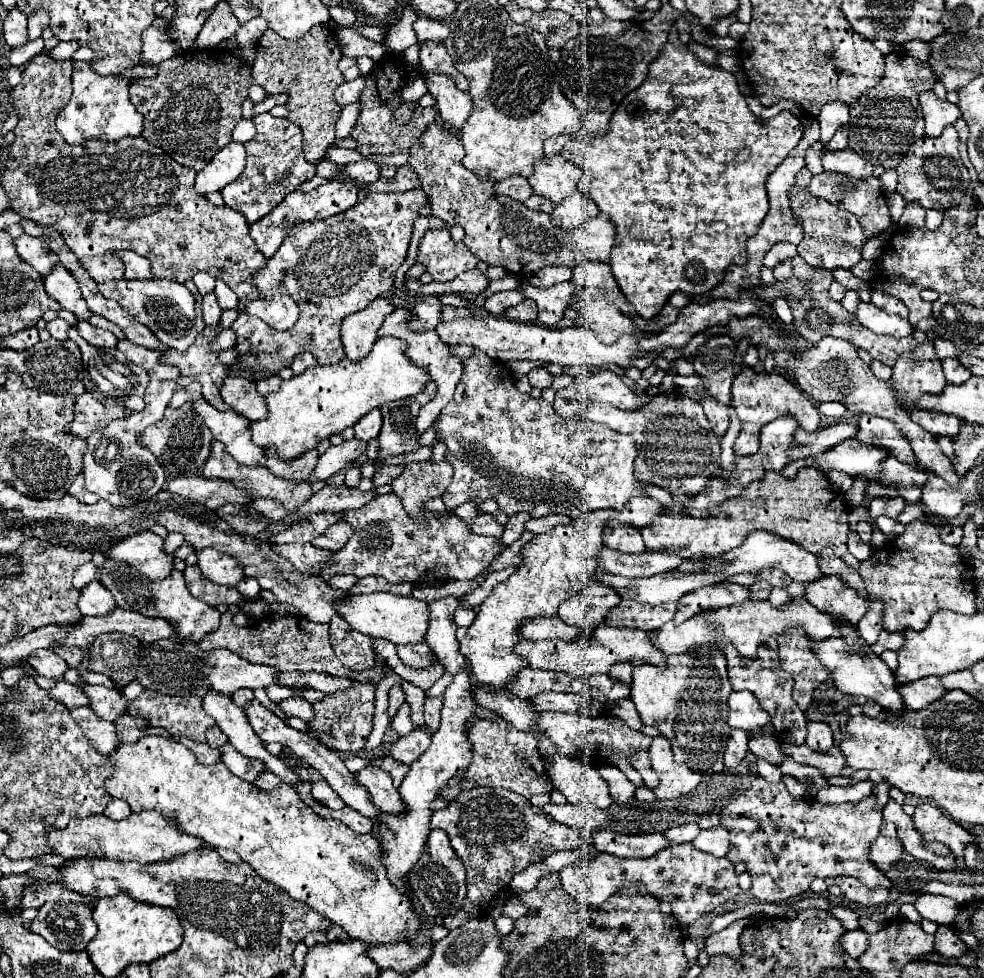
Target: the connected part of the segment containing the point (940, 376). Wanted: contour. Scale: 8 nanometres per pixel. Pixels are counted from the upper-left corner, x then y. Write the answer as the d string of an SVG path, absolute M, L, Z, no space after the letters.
M931 340L917 344L913 350L899 356L893 366L893 384L899 390L897 400L911 406L913 400L931 392L939 394L945 388L945 374Z

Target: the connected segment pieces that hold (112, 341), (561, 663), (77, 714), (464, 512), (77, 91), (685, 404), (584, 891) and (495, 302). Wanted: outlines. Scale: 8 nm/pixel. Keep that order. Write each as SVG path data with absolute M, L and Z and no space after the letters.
M79 322L79 324L77 324L77 330L79 330L79 336L83 336L89 344L99 346L99 348L115 348L117 342L119 342L113 332L95 328L95 326L91 326L89 322Z
M599 626L587 636L581 636L577 642L563 642L563 640L541 640L541 642L531 642L525 640L515 646L515 654L525 658L531 668L543 668L543 670L555 670L555 672L565 672L575 678L591 678L597 672L607 674L613 664L619 662L631 662L631 660L641 660L645 664L653 664L659 670L667 670L667 656L657 650L647 634L643 630L627 630L627 628L611 628L611 626Z
M89 706L73 708L71 710L71 716L81 726L85 738L89 738L89 744L93 744L93 748L99 754L105 754L107 756L107 754L111 754L119 746L119 740L115 736L113 722L107 722L107 720L97 718Z
M467 502L467 504L461 504L461 506L457 506L457 508L453 510L453 512L455 512L455 514L459 516L459 518L463 518L463 520L467 520L467 522L471 522L471 520L475 520L475 516L479 514L473 502Z
M77 60L73 64L73 96L57 118L57 130L69 144L83 144L87 140L117 142L121 138L139 138L143 134L143 118L129 102L129 82L117 74L101 76L93 70L93 62Z
M681 392L657 394L657 396L653 396L653 400L649 404L645 404L639 410L619 410L609 404L593 404L583 412L581 418L605 422L613 430L633 436L637 450L639 450L639 454L635 458L635 474L641 482L655 484L671 494L693 496L693 494L699 494L707 486L709 476L717 474L717 466L719 466L719 458L721 458L721 438L717 438L717 434L713 434L713 428L709 426L709 420L701 410L701 404L695 402L693 398L689 398L687 394L681 394Z
M673 844L667 850L657 852L651 858L617 858L613 854L599 854L593 860L581 860L573 866L567 866L559 872L563 890L577 900L579 904L601 904L605 902L615 890L623 884L623 880L637 882L641 880L649 894L659 900L667 900L673 906L673 916L679 920L681 926L687 926L701 918L701 914L713 912L717 904L739 894L737 874L733 870L733 862L727 858L715 858L711 854L703 854L695 850L693 844Z
M511 290L511 292L497 292L493 296L489 296L485 300L485 310L493 316L501 316L507 308L517 306L519 302L523 302L525 296L521 294L521 290Z

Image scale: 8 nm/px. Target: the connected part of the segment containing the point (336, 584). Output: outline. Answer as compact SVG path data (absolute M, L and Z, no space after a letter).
M345 574L333 576L333 578L329 580L329 586L331 586L331 588L339 588L339 590L343 590L343 592L349 592L349 590L353 588L353 584L357 584L357 578L345 576Z

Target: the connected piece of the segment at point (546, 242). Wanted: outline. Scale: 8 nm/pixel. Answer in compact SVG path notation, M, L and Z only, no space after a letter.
M431 124L427 132L411 146L409 150L409 164L415 168L419 174L421 186L425 194L431 200L431 210L437 218L441 218L449 226L461 226L465 228L465 238L463 244L469 246L471 254L475 254L479 260L495 266L503 266L507 272L515 276L523 274L533 274L545 266L567 266L571 270L577 268L577 264L583 262L583 256L587 260L597 260L597 262L609 262L611 256L611 246L615 242L615 226L609 218L605 216L595 216L585 222L585 226L577 230L557 230L553 226L549 214L541 214L537 210L529 210L521 202L513 202L511 198L499 196L493 190L493 180L485 178L485 172L471 172L463 168L461 158L465 155L465 150L457 134L449 132L443 124Z

